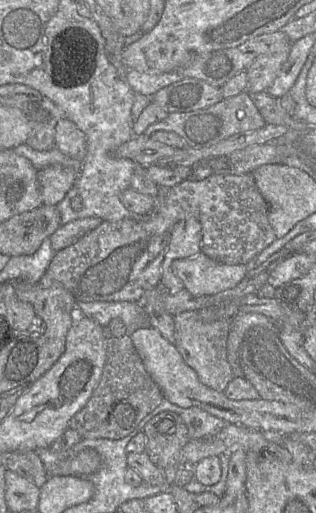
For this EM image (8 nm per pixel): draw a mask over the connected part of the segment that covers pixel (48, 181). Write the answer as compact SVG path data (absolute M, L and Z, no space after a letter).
M50 165L38 171L43 205L57 205L76 184L79 174L62 165Z

